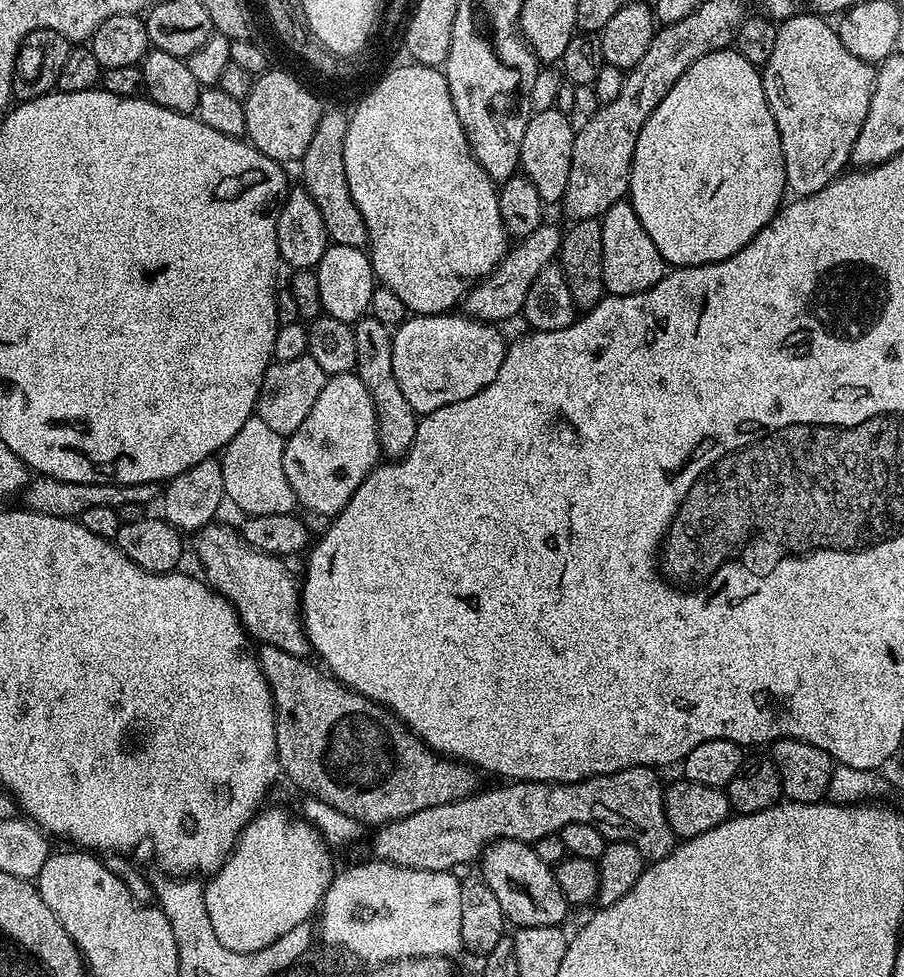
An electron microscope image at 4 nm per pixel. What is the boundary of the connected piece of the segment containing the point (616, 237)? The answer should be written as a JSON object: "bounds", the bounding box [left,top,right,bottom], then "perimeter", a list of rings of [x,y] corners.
{"bounds":[600,199,666,296],"perimeter":[[[627,199],[619,200],[606,210],[600,220],[602,226],[602,278],[605,293],[629,296],[650,290],[666,274],[666,265],[658,246],[646,234],[646,226],[638,218]]]}

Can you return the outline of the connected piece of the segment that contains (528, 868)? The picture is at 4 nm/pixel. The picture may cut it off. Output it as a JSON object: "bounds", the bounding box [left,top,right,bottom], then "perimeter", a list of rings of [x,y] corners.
{"bounds":[480,839,570,927],"perimeter":[[[514,839],[496,840],[484,849],[480,866],[481,879],[494,892],[505,919],[513,927],[558,926],[564,922],[570,905],[558,888],[551,865],[544,863],[532,844]]]}

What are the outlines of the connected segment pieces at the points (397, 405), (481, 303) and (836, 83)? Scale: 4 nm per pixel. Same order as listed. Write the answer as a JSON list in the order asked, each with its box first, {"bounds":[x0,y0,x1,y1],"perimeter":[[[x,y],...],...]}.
[{"bounds":[354,314,418,462],"perimeter":[[[371,314],[365,315],[354,325],[354,341],[357,350],[355,373],[370,390],[376,421],[378,422],[378,442],[380,451],[389,461],[395,462],[410,450],[414,442],[418,414],[406,402],[402,390],[398,387],[398,378],[394,378],[394,358],[392,357],[392,332]]]},{"bounds":[462,222,561,325],"perimeter":[[[545,222],[534,230],[534,234],[523,237],[517,248],[509,247],[500,260],[500,265],[483,280],[476,281],[472,289],[462,301],[463,315],[474,320],[483,320],[485,324],[503,325],[503,320],[512,320],[521,315],[526,302],[526,294],[530,294],[530,286],[534,286],[534,278],[542,274],[547,264],[553,263],[560,254],[561,229],[556,229],[551,222]]]},{"bounds":[762,14,876,198],"perimeter":[[[797,14],[789,20],[779,21],[774,51],[762,65],[766,98],[782,142],[786,188],[796,198],[822,190],[849,167],[854,138],[858,138],[862,122],[866,122],[866,110],[870,110],[876,81],[876,68],[842,46],[835,27],[825,17],[807,15]]]}]

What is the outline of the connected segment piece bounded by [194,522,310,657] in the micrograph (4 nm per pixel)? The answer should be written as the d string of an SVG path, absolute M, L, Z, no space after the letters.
M220 523L207 524L194 536L196 556L204 567L207 583L235 606L241 624L253 641L278 646L278 650L286 650L286 654L307 657L310 645L300 615L301 585L284 565L287 563L279 556L271 556L250 546L237 529L235 532Z

